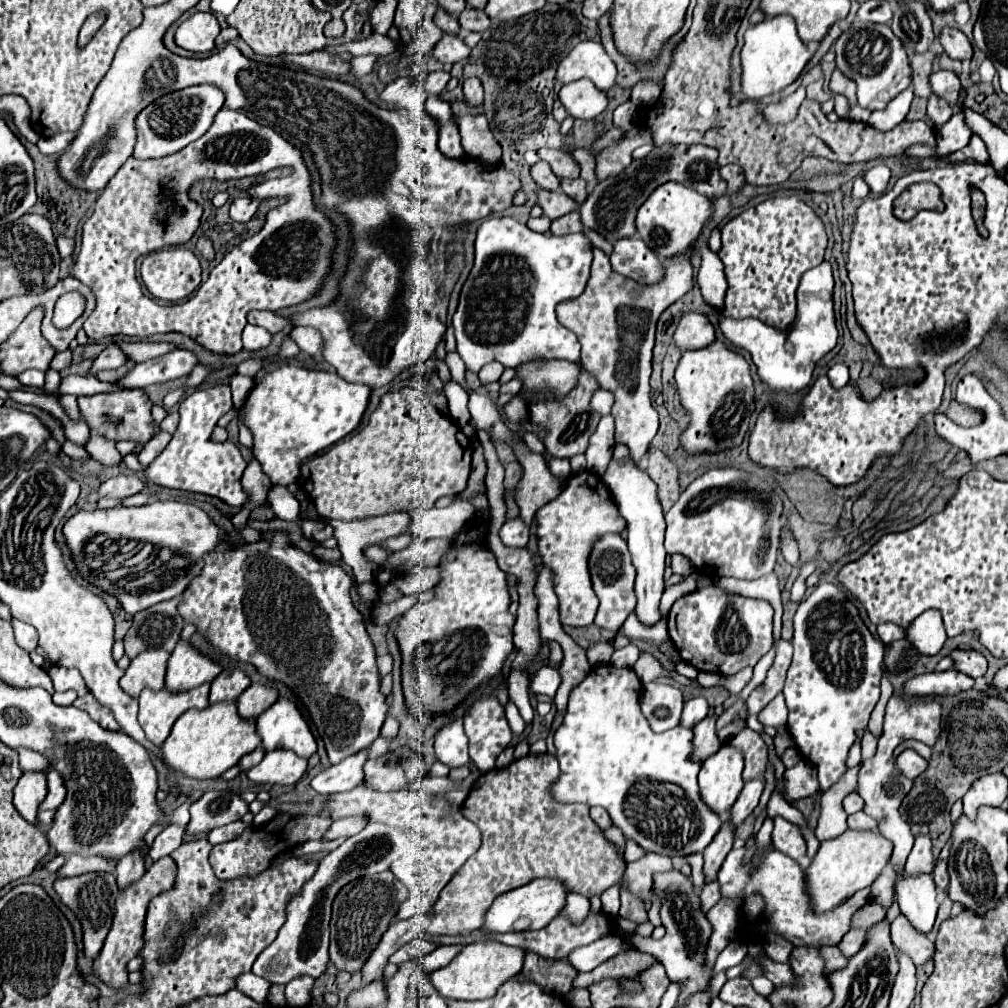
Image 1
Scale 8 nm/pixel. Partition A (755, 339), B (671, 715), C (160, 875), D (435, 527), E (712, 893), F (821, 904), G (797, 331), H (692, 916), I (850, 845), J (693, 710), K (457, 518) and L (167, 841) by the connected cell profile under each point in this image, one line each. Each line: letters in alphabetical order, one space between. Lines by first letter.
A G
B
C
D K
E
F I
H
J
L

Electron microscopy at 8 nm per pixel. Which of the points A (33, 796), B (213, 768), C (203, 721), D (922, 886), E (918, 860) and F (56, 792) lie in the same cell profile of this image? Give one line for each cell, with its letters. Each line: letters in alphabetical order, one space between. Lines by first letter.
A
B C
D
E
F

